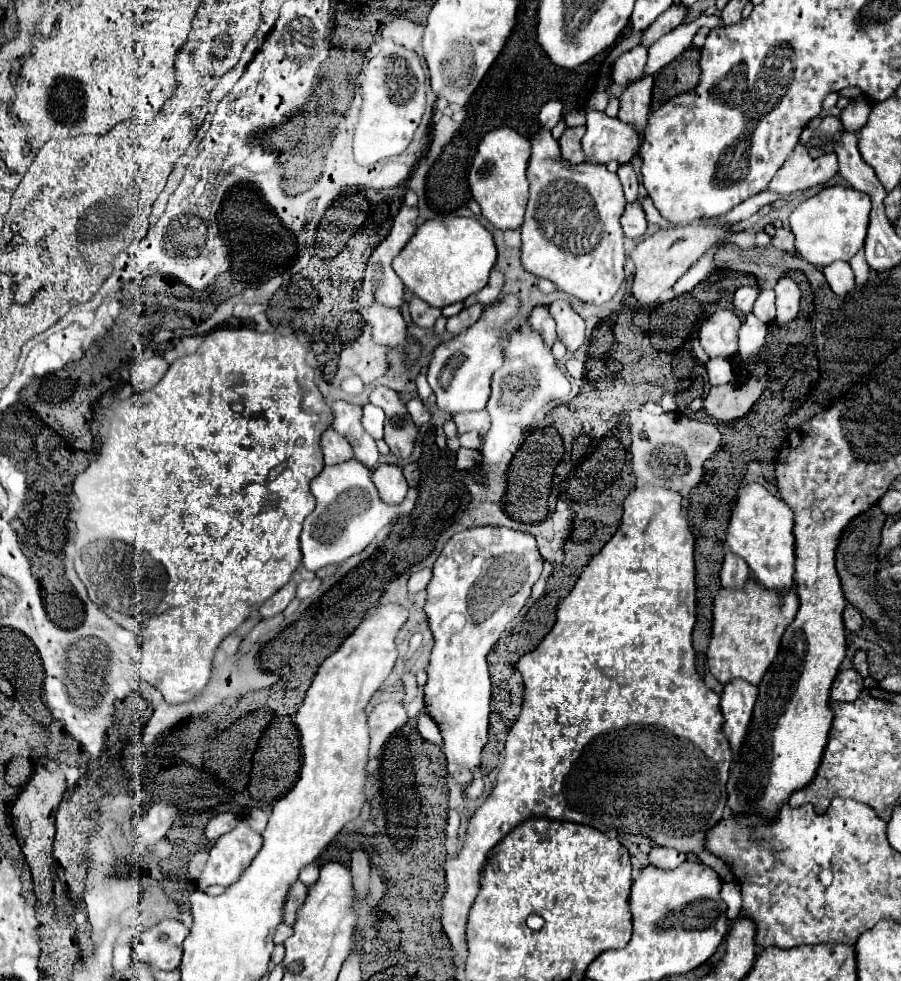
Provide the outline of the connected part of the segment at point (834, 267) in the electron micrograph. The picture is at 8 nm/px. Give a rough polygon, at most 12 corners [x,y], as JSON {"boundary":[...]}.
{"boundary":[[834,262],[822,270],[836,296],[856,288],[848,262]]}

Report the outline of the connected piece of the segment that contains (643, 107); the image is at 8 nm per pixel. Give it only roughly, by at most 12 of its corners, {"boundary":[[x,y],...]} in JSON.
{"boundary":[[654,76],[630,84],[618,118],[634,124],[640,142],[648,124]]}

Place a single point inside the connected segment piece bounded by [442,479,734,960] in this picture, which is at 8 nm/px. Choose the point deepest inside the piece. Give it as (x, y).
(618, 731)

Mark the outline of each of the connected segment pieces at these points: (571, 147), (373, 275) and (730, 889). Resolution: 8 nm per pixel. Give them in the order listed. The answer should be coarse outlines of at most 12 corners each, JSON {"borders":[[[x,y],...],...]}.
{"borders":[[[586,126],[566,128],[560,136],[562,158],[580,164],[586,158],[580,140]],[[402,206],[366,264],[360,306],[402,310],[404,284],[392,260],[416,232],[416,208]],[[722,884],[722,900],[730,920],[736,920],[742,908],[740,886]]]}

